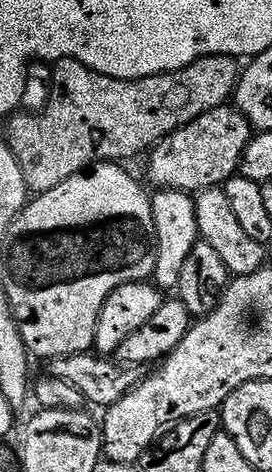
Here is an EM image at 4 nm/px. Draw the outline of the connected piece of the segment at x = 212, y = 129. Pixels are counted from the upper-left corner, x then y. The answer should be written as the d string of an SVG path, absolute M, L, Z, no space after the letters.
M219 109L210 115L177 129L171 136L163 138L148 152L149 177L154 186L164 190L181 190L188 193L200 192L206 186L204 178L217 167L215 161L223 145L223 137L233 149L242 150L252 138L252 128L242 113L236 110Z

